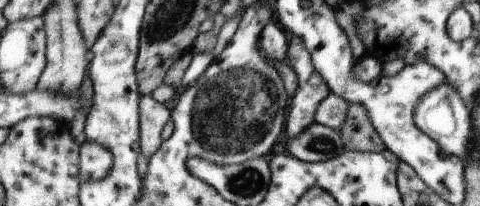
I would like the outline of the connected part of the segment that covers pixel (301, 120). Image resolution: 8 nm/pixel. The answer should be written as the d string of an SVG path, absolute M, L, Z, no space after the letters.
M288 38L284 62L288 64L288 68L292 68L296 76L294 94L288 98L284 134L298 136L306 126L314 122L314 112L316 112L318 102L324 100L330 92L320 80L320 76L314 72L308 52L304 50L298 38Z

